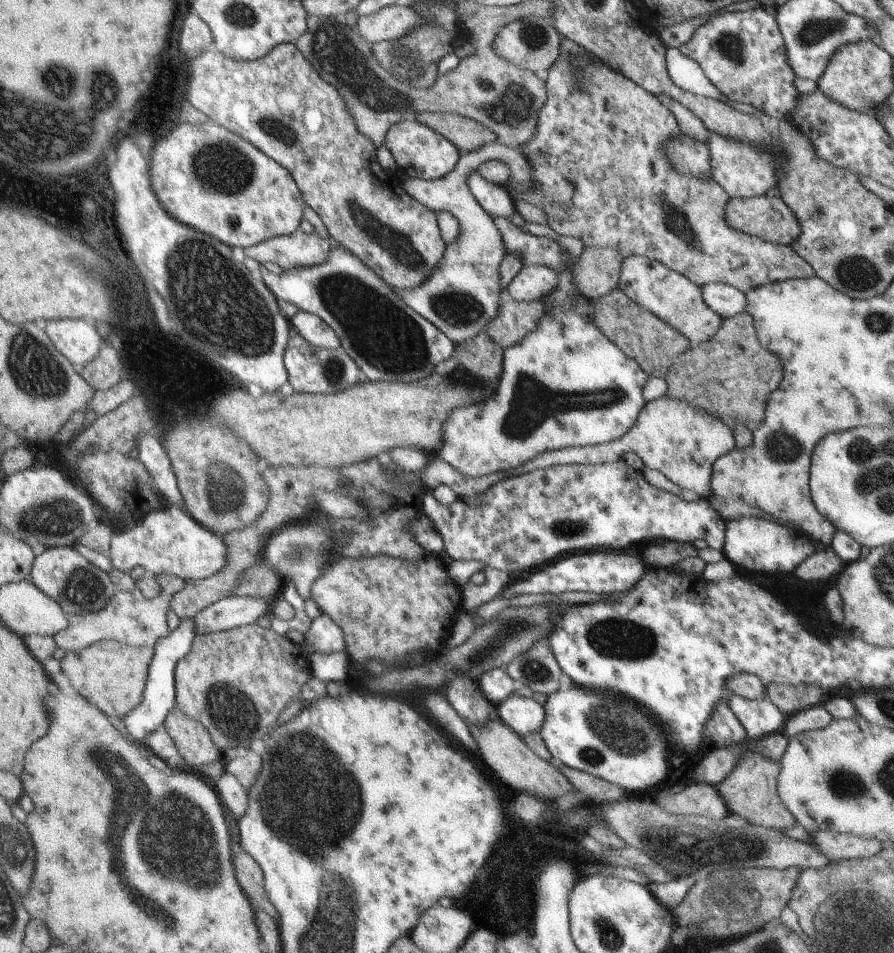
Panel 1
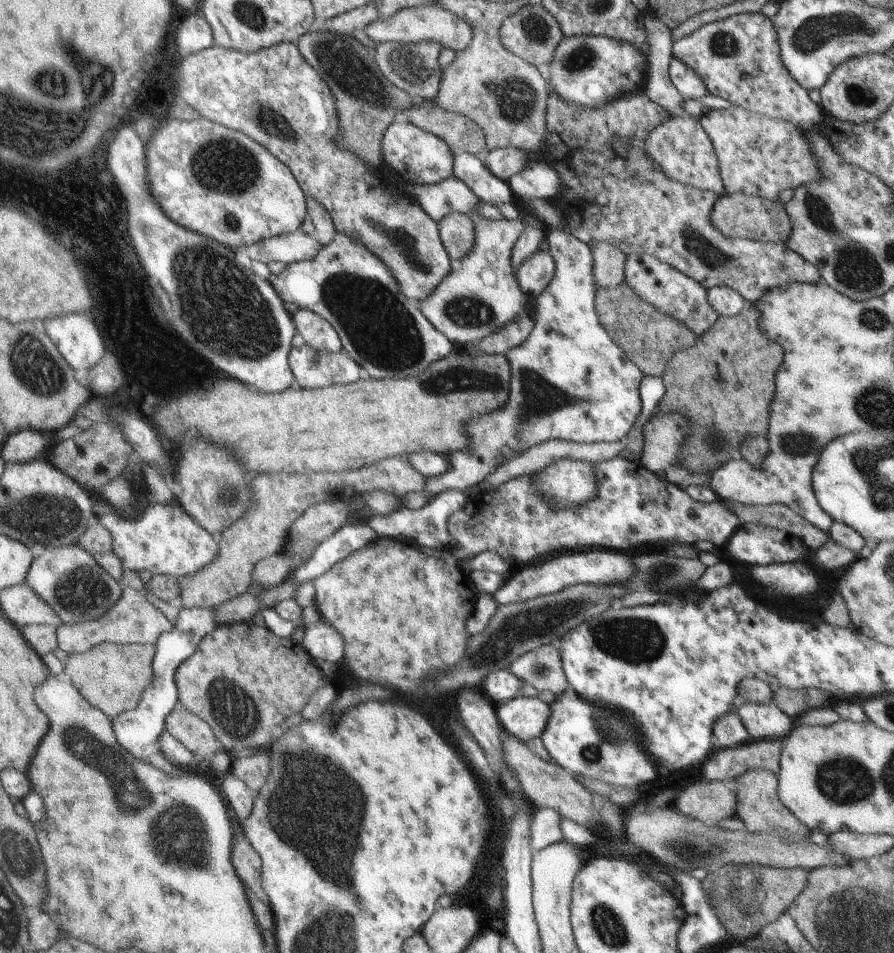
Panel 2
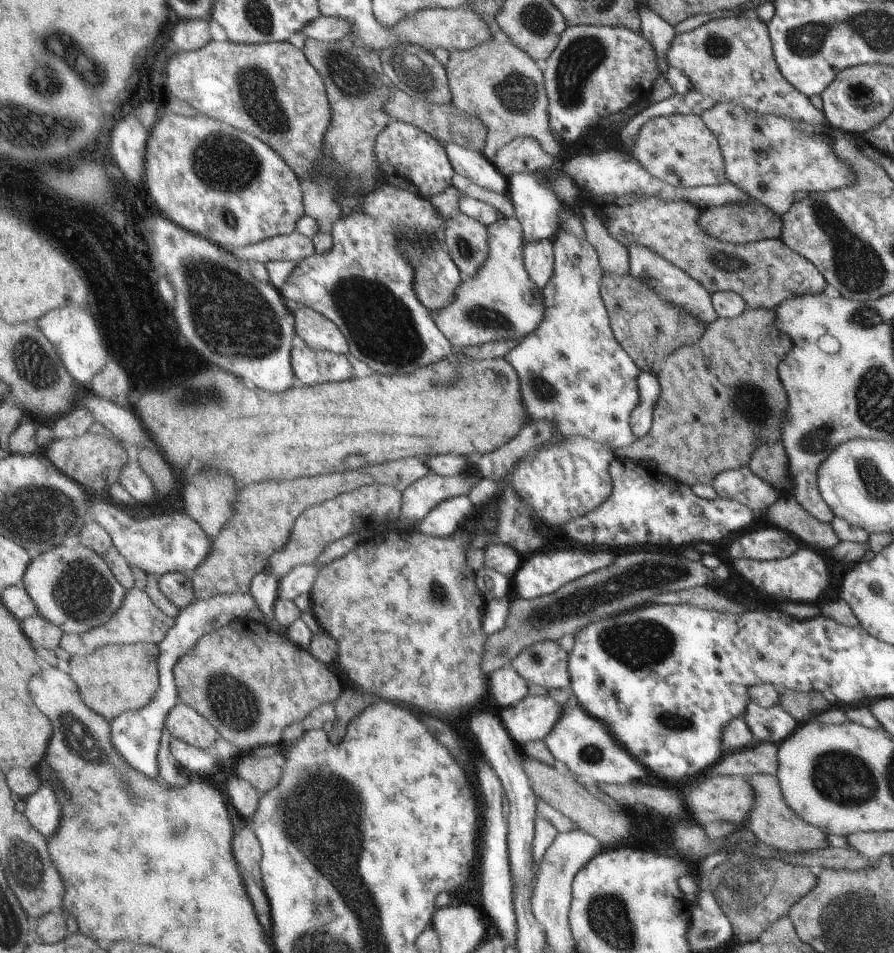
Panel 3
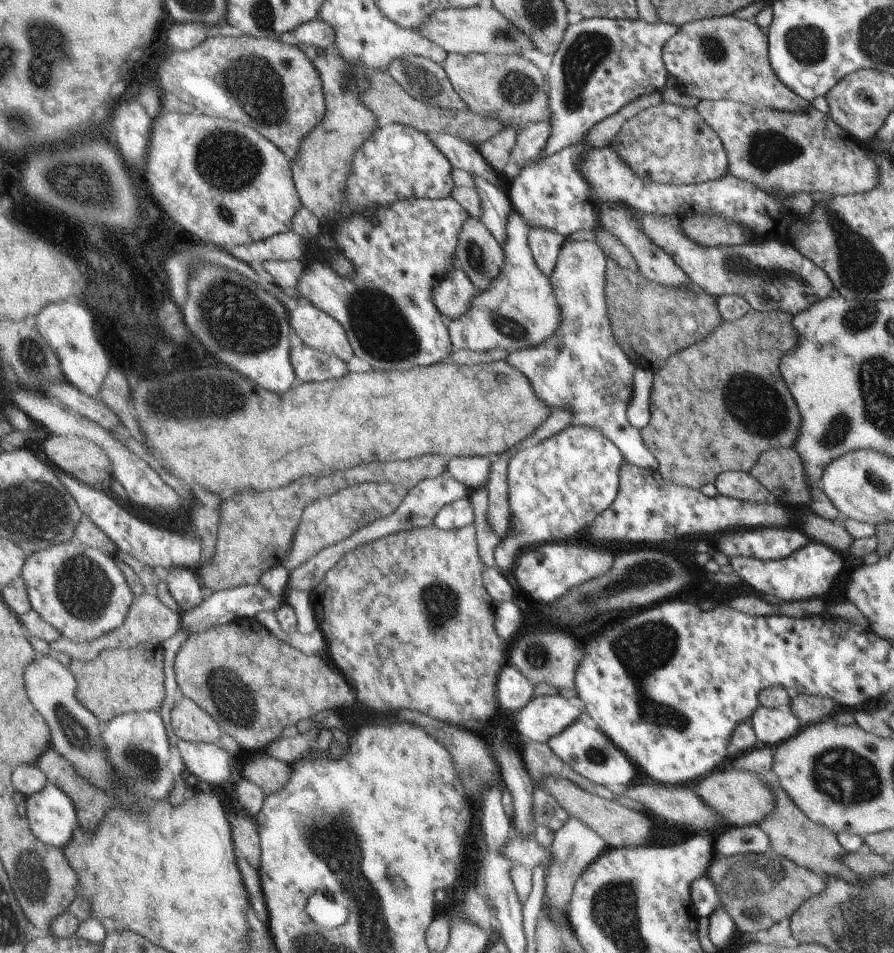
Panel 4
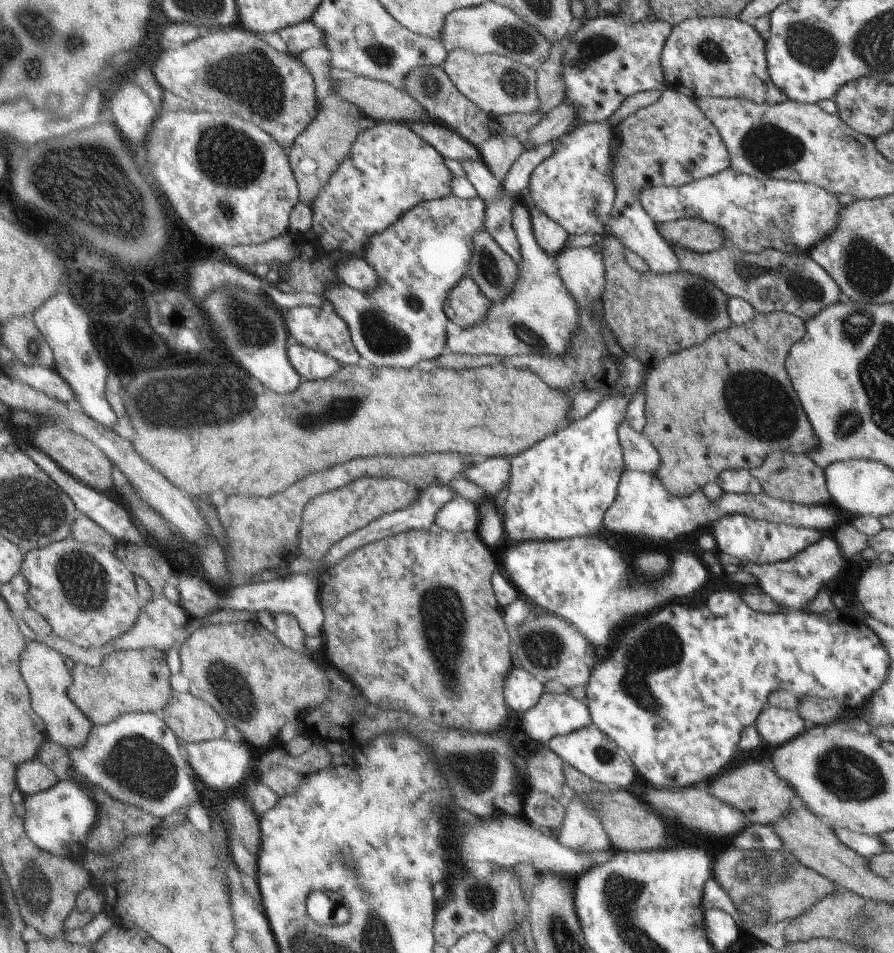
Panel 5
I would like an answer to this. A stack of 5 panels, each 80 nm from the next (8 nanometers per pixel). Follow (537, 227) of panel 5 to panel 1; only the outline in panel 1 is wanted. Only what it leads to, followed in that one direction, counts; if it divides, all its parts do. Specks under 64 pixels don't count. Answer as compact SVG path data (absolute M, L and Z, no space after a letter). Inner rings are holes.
M523 267L505 287L515 302L528 303L547 297L558 283L558 276L547 267Z

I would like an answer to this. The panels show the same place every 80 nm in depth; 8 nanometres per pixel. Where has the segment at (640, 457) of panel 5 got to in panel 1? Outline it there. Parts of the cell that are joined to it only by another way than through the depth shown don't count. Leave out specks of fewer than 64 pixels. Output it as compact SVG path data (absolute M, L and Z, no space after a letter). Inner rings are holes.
M561 235L557 244L570 258L558 276L558 283L543 300L550 310L537 323L536 330L519 343L502 349L503 373L498 376L495 396L478 404L455 408L444 424L444 442L435 454L463 475L478 477L507 471L530 461L534 456L565 447L586 447L619 439L633 427L645 406L642 388L648 376L623 351L617 348L591 320L583 319L572 306L573 299L583 297L573 270L581 260L584 243Z

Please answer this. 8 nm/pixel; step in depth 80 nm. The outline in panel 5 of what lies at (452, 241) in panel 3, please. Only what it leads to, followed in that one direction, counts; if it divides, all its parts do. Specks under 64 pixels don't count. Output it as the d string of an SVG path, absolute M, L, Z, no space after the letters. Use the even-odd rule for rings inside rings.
M487 231L472 236L471 262L465 275L478 286L489 301L501 300L512 291L518 270L514 260L505 254Z

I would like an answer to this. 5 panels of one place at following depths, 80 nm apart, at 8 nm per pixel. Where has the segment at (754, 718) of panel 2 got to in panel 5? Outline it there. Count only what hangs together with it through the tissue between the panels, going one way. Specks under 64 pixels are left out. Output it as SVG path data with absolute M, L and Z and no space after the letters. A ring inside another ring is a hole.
M769 706L763 708L754 725L761 736L762 743L769 746L782 745L806 729L803 720L795 710Z

